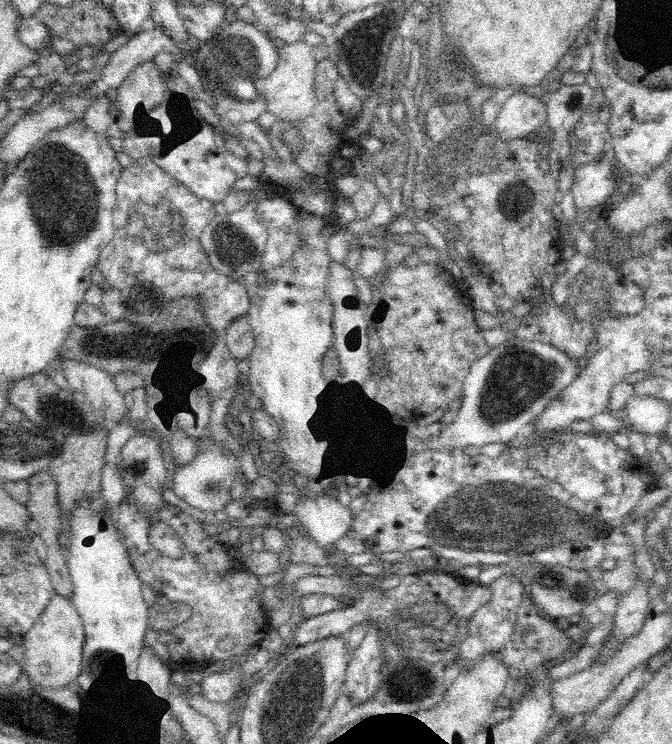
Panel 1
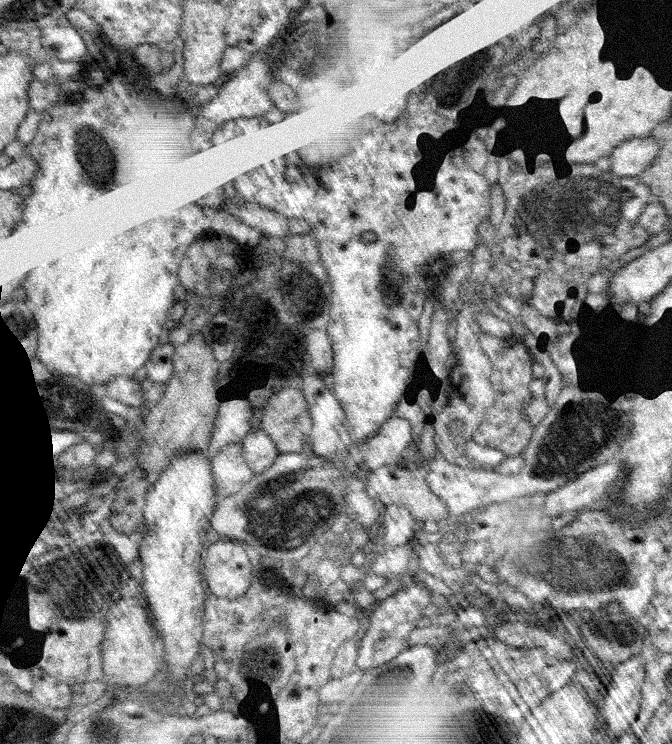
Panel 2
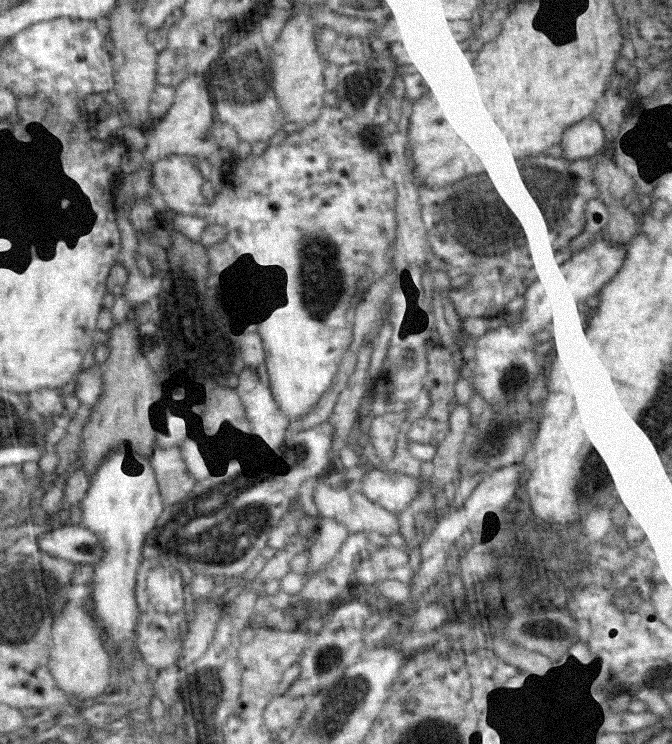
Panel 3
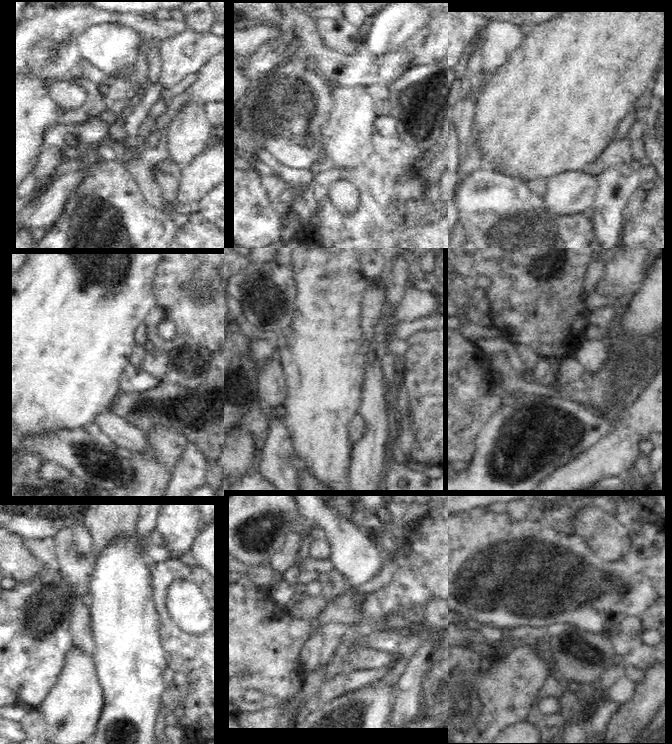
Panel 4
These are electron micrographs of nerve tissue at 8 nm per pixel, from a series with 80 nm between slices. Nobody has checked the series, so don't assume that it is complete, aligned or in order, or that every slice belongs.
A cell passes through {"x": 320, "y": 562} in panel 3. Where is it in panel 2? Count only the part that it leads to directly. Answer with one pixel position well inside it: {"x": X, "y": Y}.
{"x": 397, "y": 529}

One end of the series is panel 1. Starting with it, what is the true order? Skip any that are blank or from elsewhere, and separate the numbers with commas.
1, 4, 2, 3

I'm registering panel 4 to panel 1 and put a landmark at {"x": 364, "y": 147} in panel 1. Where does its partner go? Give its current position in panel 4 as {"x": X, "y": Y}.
{"x": 413, "y": 212}

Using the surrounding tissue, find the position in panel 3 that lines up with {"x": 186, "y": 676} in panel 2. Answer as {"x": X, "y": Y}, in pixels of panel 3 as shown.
{"x": 132, "y": 698}

